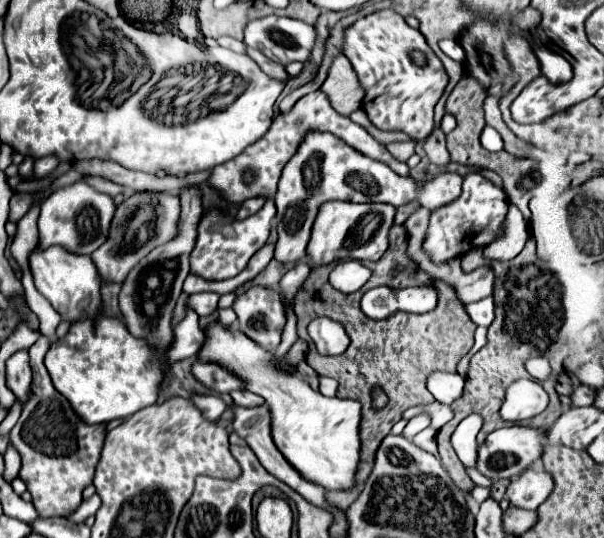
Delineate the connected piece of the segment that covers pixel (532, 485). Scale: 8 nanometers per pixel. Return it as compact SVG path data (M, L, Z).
M535 463L527 467L519 477L511 479L511 485L507 487L507 499L515 507L535 511L551 495L553 487L553 477L539 463Z

